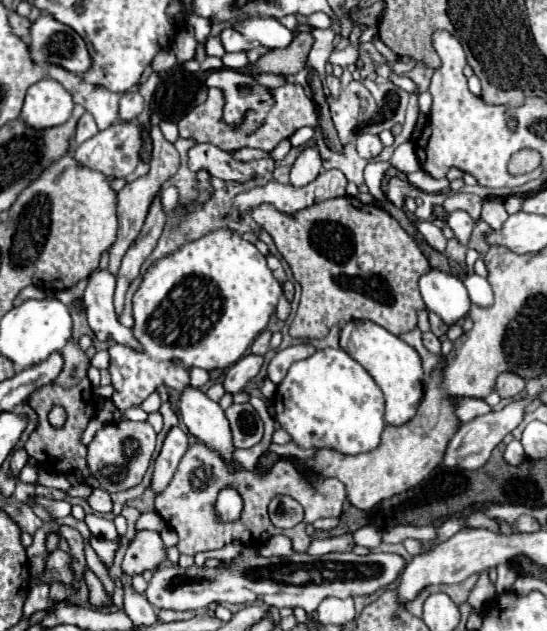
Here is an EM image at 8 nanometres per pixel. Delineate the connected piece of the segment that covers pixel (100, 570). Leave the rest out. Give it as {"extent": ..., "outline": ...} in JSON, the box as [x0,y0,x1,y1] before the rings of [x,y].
{"extent":[86,544,114,598],"outline":[[[86,544],[86,562],[88,562],[88,568],[90,568],[98,578],[100,578],[100,582],[102,582],[106,594],[112,598],[112,594],[114,594],[114,580],[112,580],[108,568],[100,562],[100,558],[96,556],[96,552],[92,550],[90,544]]]}

